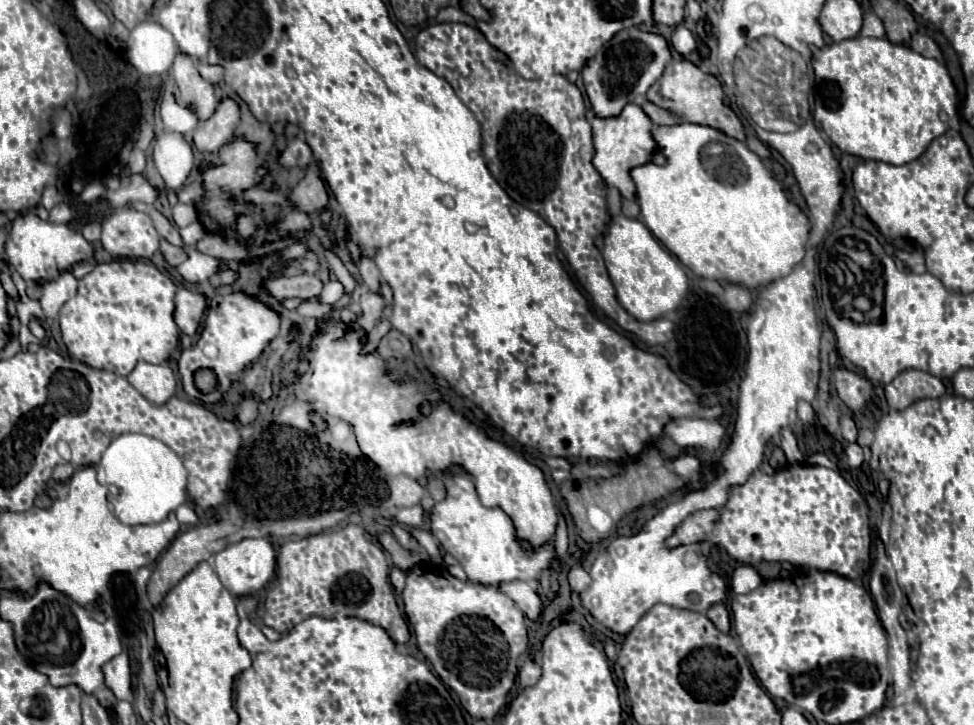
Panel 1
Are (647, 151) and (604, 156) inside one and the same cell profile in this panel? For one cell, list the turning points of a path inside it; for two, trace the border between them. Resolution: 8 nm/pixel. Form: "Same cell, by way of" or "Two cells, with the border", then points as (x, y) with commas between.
Same cell, by way of (644, 154), (633, 146), (626, 148)

